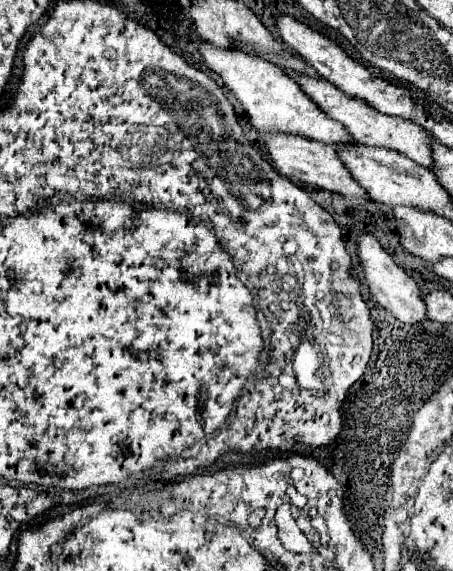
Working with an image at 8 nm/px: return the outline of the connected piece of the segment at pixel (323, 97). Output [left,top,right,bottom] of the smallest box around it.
[290,72,434,172]

